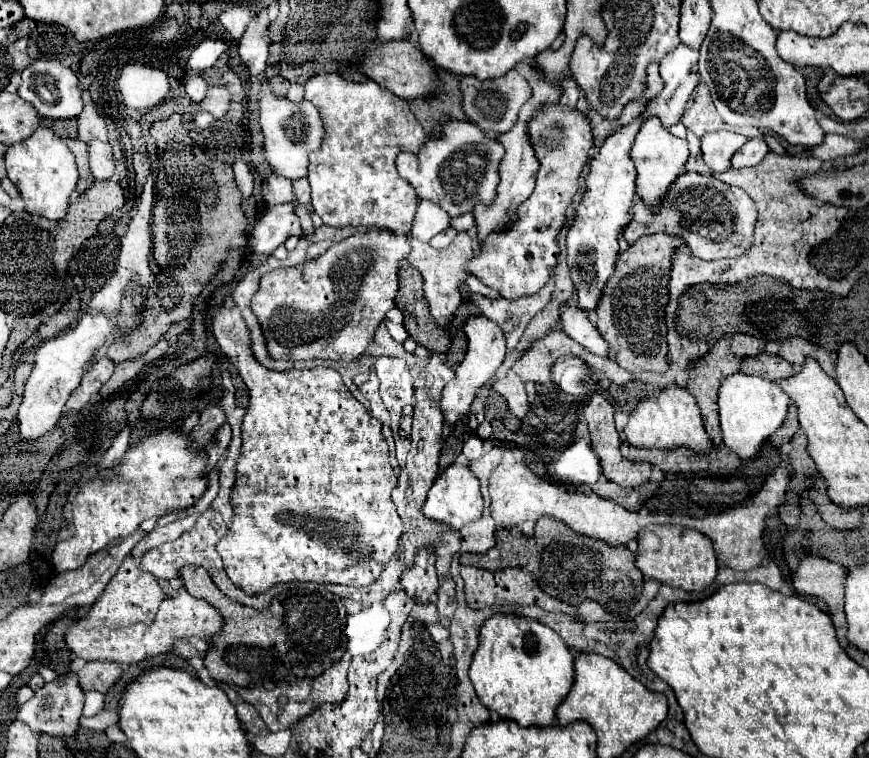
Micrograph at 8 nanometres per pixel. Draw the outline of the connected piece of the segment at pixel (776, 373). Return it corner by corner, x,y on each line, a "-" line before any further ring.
758,354
758,356
746,356
742,358
742,372
744,374
752,374
752,376
760,376
760,378
766,378
766,380
782,380
782,378
788,378
790,374
794,374
792,366
776,356
776,354

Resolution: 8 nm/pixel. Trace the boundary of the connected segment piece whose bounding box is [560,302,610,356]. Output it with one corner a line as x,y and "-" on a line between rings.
564,302
560,306
560,324
570,338
586,346
592,354
598,354
598,356
610,354
606,340
602,340
602,334
596,330
596,324
590,318
590,312
582,310
572,302

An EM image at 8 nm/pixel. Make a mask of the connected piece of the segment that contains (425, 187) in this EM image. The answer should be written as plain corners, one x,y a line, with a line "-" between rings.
448,120
440,124
440,134
426,136
422,148
418,154
412,152
398,152
396,166
400,176
416,190
416,196
420,200
430,200
438,204
444,212
448,212
452,218
472,212
478,202
484,202
484,206
492,206
496,198
496,188
500,182
498,168
500,160
504,156
504,146
482,134
482,130
472,122
458,122

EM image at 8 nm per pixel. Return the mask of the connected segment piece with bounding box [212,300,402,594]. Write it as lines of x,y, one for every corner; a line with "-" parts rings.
226,300
220,308
216,308
214,316
212,316
212,332
220,344
220,350
228,356
228,360
236,366
238,374
244,378
244,384
248,386
248,394
250,394
250,404
242,422
242,456
238,458
238,478
234,484
234,522
228,528
228,534
218,542
216,550
224,560
224,568
226,574
230,576
230,580
242,588
248,594
260,594
264,590
268,590
270,586
274,586
276,582
334,582
334,584
346,584
346,586
368,586
370,582
374,582
380,572
384,570
384,566
388,564
390,556
396,552
398,548
398,538
402,534
402,522
400,516
396,514
396,506
390,500
390,492
396,486
396,474
390,466
388,460
388,446
382,438
380,432
380,422
376,418
372,418
368,414
368,410
348,392
348,388
342,382
342,376
334,370
334,368
304,368
304,370
286,370
286,372
274,372
264,368
252,352
252,336
250,336
250,328
246,326
240,308
232,304
232,300

